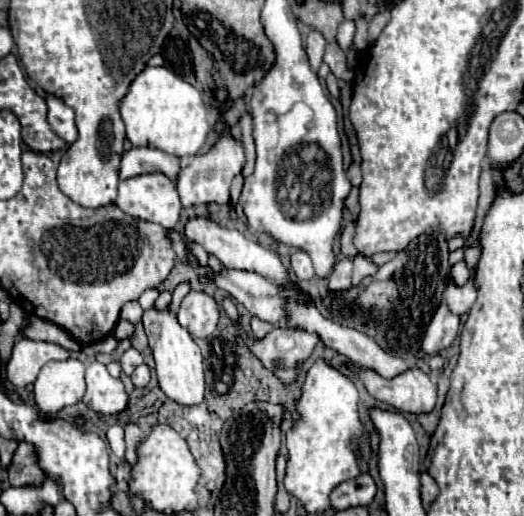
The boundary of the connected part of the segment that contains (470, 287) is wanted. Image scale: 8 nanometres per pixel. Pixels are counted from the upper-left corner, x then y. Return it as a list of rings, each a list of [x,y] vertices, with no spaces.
[[[475,275],[469,277],[469,281],[461,287],[455,285],[453,279],[449,279],[447,287],[445,287],[445,293],[443,293],[443,299],[447,301],[449,309],[455,313],[455,315],[463,315],[471,309],[471,305],[475,303],[477,299],[477,293],[479,293],[479,285],[475,281]]]

